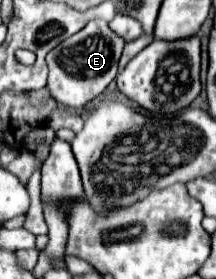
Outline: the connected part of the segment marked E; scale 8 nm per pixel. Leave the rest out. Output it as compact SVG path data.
M91 20L83 30L57 44L45 58L49 68L47 90L49 94L69 108L83 108L97 98L117 76L117 64L125 42L117 36L107 22Z

